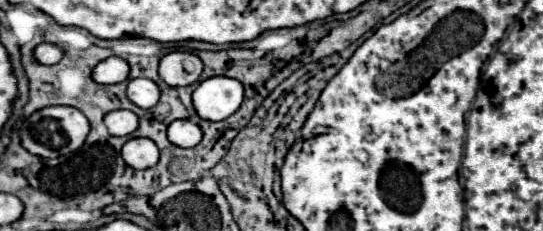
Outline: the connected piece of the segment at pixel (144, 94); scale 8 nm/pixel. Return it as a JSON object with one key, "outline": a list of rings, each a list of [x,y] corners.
{"outline":[[[130,79],[128,87],[126,87],[126,95],[128,99],[140,107],[140,109],[150,109],[158,103],[160,97],[160,89],[154,81],[150,79]]]}

